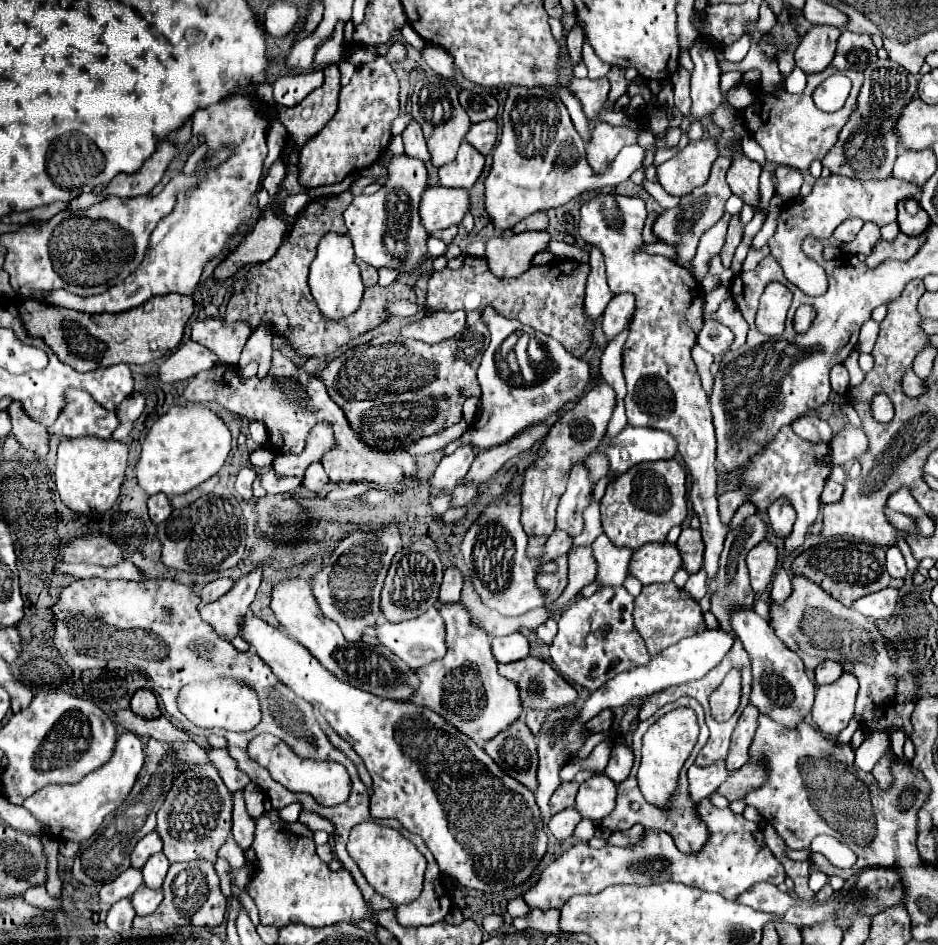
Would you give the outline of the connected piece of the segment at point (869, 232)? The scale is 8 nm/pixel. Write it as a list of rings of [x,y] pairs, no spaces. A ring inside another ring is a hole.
[[[865,223],[861,230],[856,235],[856,238],[843,245],[843,251],[855,255],[855,253],[863,253],[863,255],[869,255],[871,253],[871,247],[881,239],[879,235],[879,227],[873,225],[873,223]]]

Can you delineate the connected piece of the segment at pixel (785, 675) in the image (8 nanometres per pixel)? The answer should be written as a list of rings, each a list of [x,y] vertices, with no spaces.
[[[733,607],[729,613],[729,623],[733,631],[739,635],[753,663],[755,679],[751,703],[763,715],[769,715],[773,721],[785,725],[787,729],[795,729],[811,711],[815,701],[815,683],[811,683],[811,679],[807,677],[803,661],[795,651],[785,647],[785,643],[773,633],[773,627],[763,617],[759,617],[753,607]]]

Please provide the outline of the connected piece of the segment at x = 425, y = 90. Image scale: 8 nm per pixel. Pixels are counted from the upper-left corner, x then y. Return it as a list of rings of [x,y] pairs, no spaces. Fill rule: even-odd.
[[[439,75],[417,81],[415,91],[411,95],[411,115],[425,133],[425,141],[427,141],[429,153],[431,153],[431,165],[439,169],[439,167],[451,163],[457,155],[457,149],[459,149],[463,137],[467,135],[467,131],[471,127],[471,119],[457,99],[457,87]],[[437,95],[439,95],[439,101],[437,101]]]

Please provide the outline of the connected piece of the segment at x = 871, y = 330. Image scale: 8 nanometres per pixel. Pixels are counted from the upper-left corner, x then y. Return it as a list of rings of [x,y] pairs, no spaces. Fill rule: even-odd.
[[[867,321],[867,323],[861,327],[857,351],[861,351],[861,353],[871,353],[873,345],[875,345],[875,339],[877,339],[877,333],[879,333],[879,323],[877,323],[877,321]]]

